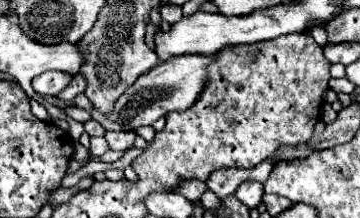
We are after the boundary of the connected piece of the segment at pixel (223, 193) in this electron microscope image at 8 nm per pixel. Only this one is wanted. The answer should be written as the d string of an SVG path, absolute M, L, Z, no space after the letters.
M265 159L263 163L259 163L257 167L253 169L235 169L235 167L229 167L229 169L217 169L213 171L205 185L217 195L217 197L227 197L231 193L235 193L235 189L239 187L239 183L247 181L247 179L257 179L257 181L265 181L269 171L271 171L273 163L269 163L269 159Z

